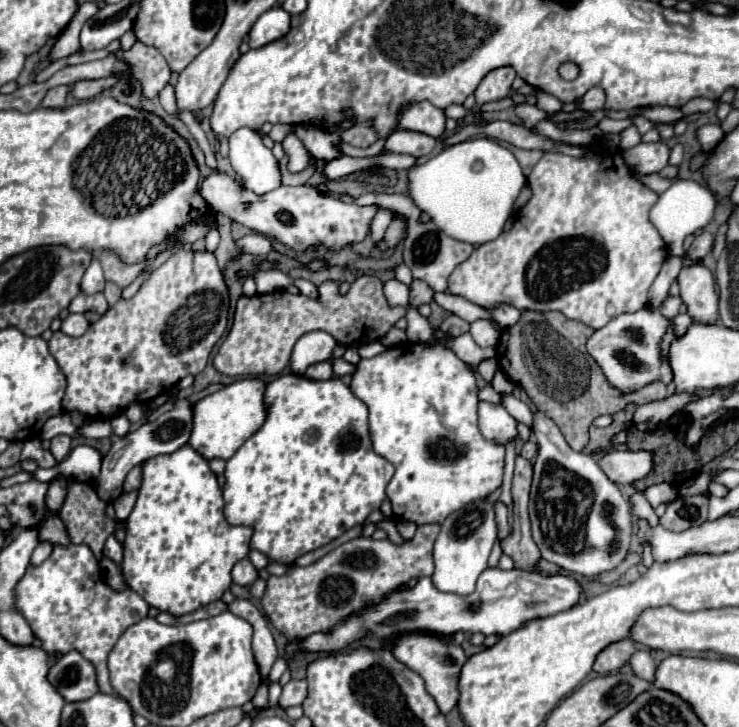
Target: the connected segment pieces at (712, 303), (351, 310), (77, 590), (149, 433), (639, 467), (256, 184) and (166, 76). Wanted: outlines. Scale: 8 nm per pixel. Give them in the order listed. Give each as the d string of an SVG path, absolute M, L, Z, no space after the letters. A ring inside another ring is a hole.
M704 264L684 266L678 274L680 298L696 322L712 324L718 320L718 294L712 272Z
M368 274L358 276L346 294L340 294L340 282L336 282L336 280L326 280L324 284L320 284L318 298L308 298L304 294L292 294L288 290L274 290L270 294L254 294L254 296L242 294L236 302L232 328L230 328L226 340L222 342L222 346L218 348L212 364L218 372L222 372L226 376L260 376L260 374L276 376L290 364L292 348L294 348L296 340L300 336L304 336L306 332L322 330L322 332L328 332L330 336L334 336L334 340L340 346L360 348L362 344L384 338L388 334L388 330L394 328L396 322L404 316L406 316L406 308L388 306L386 298L382 294L382 280L378 276L368 276Z
M70 544L68 548L56 546L50 558L40 566L28 566L24 578L16 586L16 606L48 654L78 650L90 660L98 672L98 686L106 694L114 694L106 668L108 652L128 626L146 618L150 608L142 596L130 588L124 592L112 590L104 582L98 560L84 544Z
M178 400L174 410L164 412L164 414L156 416L154 420L142 422L136 430L128 432L122 438L114 438L110 450L102 458L102 472L96 478L98 496L102 496L102 500L106 500L106 502L114 502L122 492L122 482L124 482L126 474L134 466L142 464L148 458L154 458L158 454L170 454L170 452L178 450L180 446L184 446L186 436L190 434L190 428L192 428L192 404L186 402L186 400Z
M616 448L602 456L598 462L604 474L616 484L632 484L644 478L652 468L652 454L650 452L632 452Z
M238 128L230 134L228 144L230 164L246 188L254 190L256 194L264 194L280 186L278 160L274 158L272 150L262 144L258 132L250 128Z
M140 40L130 50L118 50L116 58L130 68L130 78L136 78L142 86L142 96L152 100L160 94L160 90L170 82L172 72L164 56Z

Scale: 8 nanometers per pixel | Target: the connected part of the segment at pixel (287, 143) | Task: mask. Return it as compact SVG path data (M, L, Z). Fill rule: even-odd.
M296 134L286 136L284 142L282 142L282 146L284 146L284 152L288 156L288 172L298 174L298 172L308 170L312 166L314 156L306 150L306 146L302 144L302 140Z

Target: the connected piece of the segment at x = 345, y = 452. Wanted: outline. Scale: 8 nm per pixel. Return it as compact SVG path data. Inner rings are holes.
M282 374L268 382L264 404L264 424L226 462L224 516L234 526L244 524L254 528L252 550L264 552L274 562L292 564L298 556L360 526L370 512L378 510L386 498L386 486L394 476L394 466L372 450L366 404L340 378L310 380L298 374Z

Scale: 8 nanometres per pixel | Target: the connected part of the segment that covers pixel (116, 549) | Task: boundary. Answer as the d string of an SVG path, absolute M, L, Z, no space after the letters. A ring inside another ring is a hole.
M110 536L106 540L106 544L104 544L104 556L108 556L114 564L122 562L122 546L120 546L120 542L114 536Z

